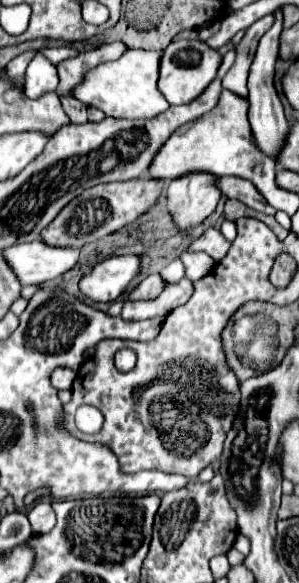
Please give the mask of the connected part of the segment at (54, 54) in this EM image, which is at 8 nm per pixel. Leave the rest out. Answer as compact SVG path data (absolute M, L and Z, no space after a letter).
M63 46L63 48L43 48L43 50L41 50L41 54L45 54L53 64L59 64L61 60L71 58L71 56L77 56L79 52L77 52L77 50L73 50L73 48Z

